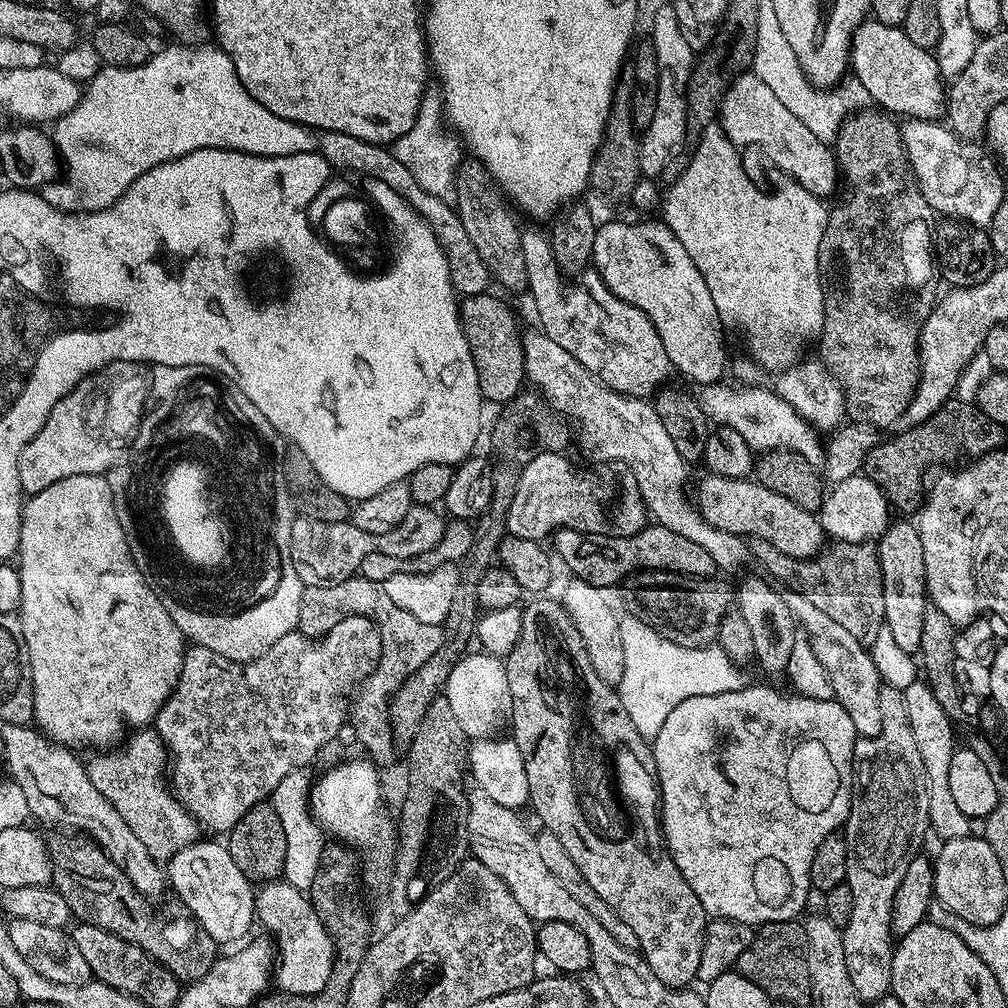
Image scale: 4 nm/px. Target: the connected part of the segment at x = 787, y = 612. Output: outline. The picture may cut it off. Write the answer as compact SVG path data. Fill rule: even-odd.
M763 575L761 576L746 577L741 582L740 588L738 584L734 592L734 604L742 618L746 618L750 635L754 638L755 661L760 662L766 675L783 677L788 670L794 642L798 639L798 625L787 599L783 595L779 596L771 588L773 585Z

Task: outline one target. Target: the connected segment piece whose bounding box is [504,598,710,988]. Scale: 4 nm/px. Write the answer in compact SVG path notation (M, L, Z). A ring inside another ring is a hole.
M532 598L528 605L522 608L522 628L518 642L510 654L504 660L506 670L506 682L510 682L510 698L512 699L512 719L510 721L510 738L522 752L522 762L526 768L526 782L528 783L528 798L530 808L536 811L538 819L544 823L547 831L554 833L562 842L563 849L570 854L583 877L593 886L595 893L606 904L613 908L614 914L622 919L630 929L634 930L640 943L639 951L644 961L666 982L671 988L686 988L696 980L698 974L698 958L702 958L702 946L704 945L704 931L709 922L709 915L705 912L702 902L698 902L698 894L690 890L690 882L682 878L682 870L674 862L674 858L668 853L668 845L664 842L664 829L660 826L660 790L655 774L656 763L652 757L652 749L649 741L644 739L638 730L631 728L629 715L626 714L626 706L622 706L619 691L613 685L602 682L590 666L590 654L586 654L586 646L582 646L582 636L578 630L574 630L574 622L570 622L570 614L566 614L563 603L559 599L544 600L548 598ZM617 720L621 724L621 730L603 730L607 725Z

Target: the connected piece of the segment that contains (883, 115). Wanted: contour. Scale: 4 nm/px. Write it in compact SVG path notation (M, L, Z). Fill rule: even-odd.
M883 110L852 113L836 135L834 155L839 171L842 173L843 183L845 180L852 187L852 197L848 200L852 212L829 211L826 230L823 231L822 242L819 243L818 266L820 267L820 285L824 289L824 324L818 333L818 340L820 340L818 356L832 377L840 383L840 389L844 392L847 415L857 424L870 424L877 430L884 430L887 424L894 423L899 416L901 419L907 413L908 404L916 392L916 384L920 381L920 331L926 318L936 307L938 299L938 291L936 292L938 265L934 255L934 228L933 225L928 225L934 219L934 213L918 186L912 168L908 165L908 155L902 142L900 124L889 113Z

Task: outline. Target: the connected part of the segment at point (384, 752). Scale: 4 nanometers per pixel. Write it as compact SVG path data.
M359 574L334 586L305 587L302 602L298 606L296 627L303 636L319 638L326 635L329 628L351 616L366 616L372 620L382 641L378 666L359 685L351 701L350 728L356 731L357 742L369 752L365 753L377 765L383 766L391 758L394 749L392 727L388 725L388 704L402 682L406 682L406 678L410 678L410 674L414 674L414 670L418 670L418 666L422 666L422 662L426 662L426 658L438 650L442 643L442 627L419 621L414 614L407 613L402 606L391 601L384 585L370 582Z

